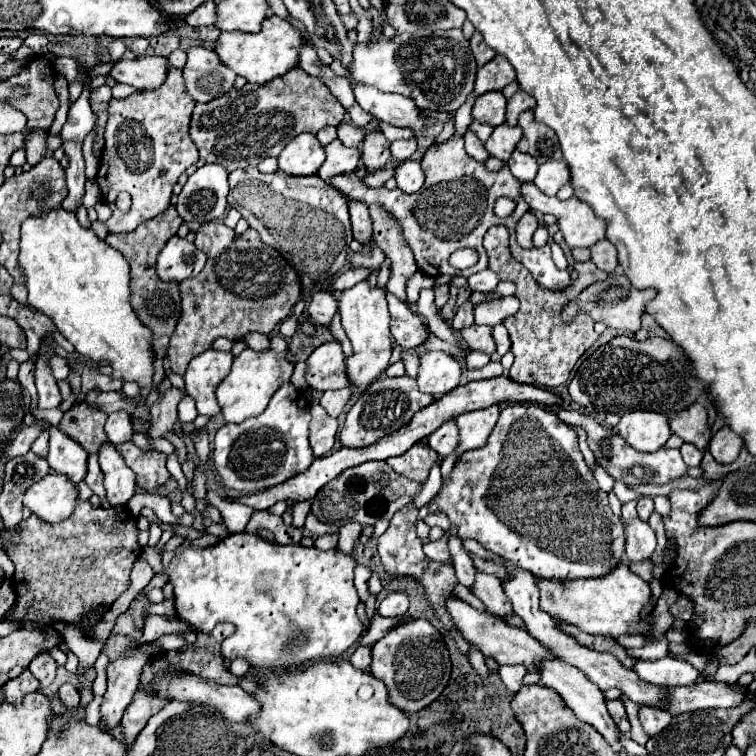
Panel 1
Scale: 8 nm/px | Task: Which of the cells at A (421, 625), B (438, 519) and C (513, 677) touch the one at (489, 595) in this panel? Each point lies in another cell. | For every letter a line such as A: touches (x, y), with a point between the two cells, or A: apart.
A: apart
B: apart
C: apart

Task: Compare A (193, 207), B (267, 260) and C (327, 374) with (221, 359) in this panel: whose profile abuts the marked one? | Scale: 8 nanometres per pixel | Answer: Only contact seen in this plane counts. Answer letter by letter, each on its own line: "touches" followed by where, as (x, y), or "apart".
A: apart
B: touches (193, 358)
C: apart

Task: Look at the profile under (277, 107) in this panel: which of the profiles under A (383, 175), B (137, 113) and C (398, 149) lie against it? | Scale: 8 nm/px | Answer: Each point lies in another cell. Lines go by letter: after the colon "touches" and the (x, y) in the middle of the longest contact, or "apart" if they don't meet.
A: apart
B: touches (189, 133)
C: apart

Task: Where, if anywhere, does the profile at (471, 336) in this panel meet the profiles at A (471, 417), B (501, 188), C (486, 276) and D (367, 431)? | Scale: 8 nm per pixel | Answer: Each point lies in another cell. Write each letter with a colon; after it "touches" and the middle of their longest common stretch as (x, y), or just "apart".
A: apart
B: apart
C: apart
D: apart

